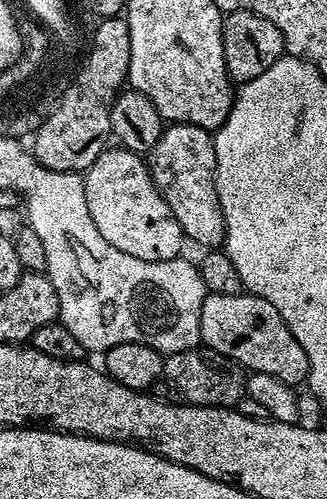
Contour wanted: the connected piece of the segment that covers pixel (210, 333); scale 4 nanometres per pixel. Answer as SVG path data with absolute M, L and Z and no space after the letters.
M249 291L236 295L206 296L200 311L201 344L235 361L250 373L276 375L285 385L298 387L307 380L310 371L308 355L267 299L255 297Z

